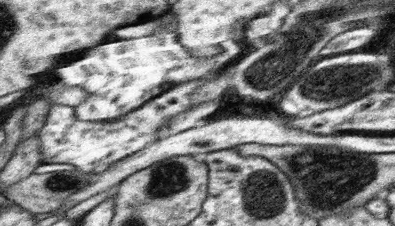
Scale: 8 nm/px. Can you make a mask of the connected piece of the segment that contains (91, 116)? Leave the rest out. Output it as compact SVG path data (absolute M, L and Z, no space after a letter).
M159 19L159 27L151 34L125 40L113 40L105 46L95 46L83 54L83 60L71 60L65 64L55 64L59 80L67 86L80 86L89 95L75 106L75 117L83 121L111 121L123 114L131 113L145 102L166 93L180 83L195 79L211 79L223 70L223 66L241 54L241 46L230 40L221 53L213 57L195 57L177 38L177 20Z

